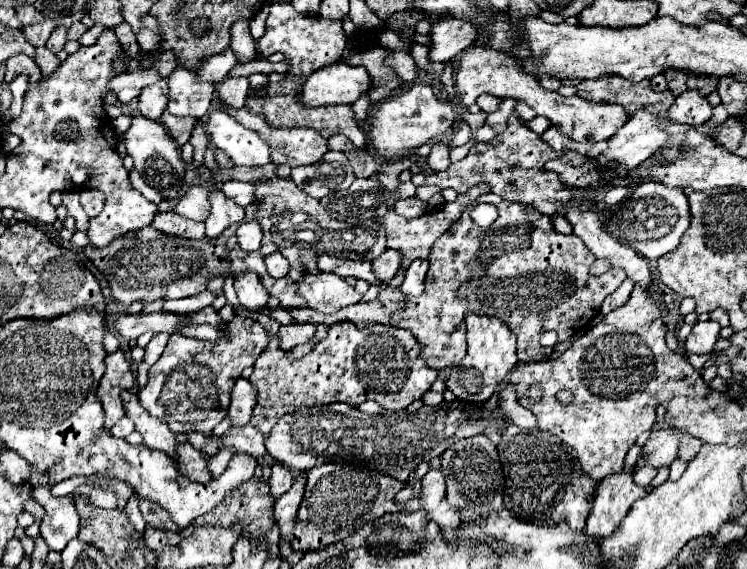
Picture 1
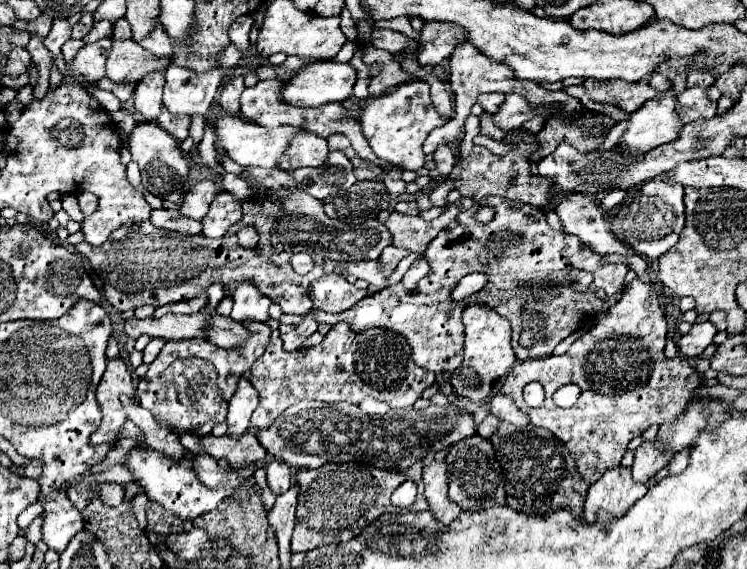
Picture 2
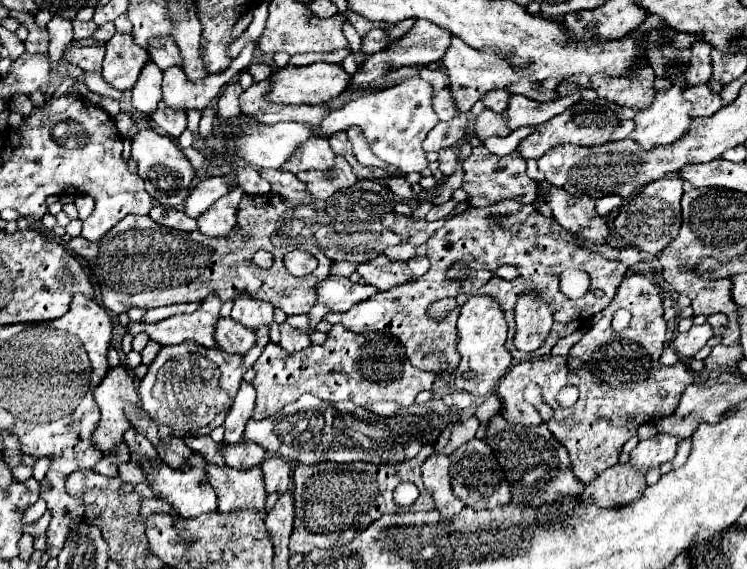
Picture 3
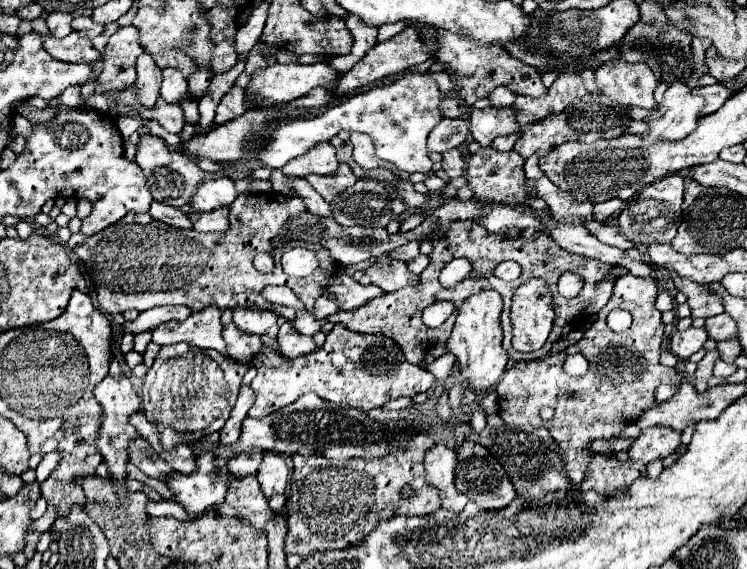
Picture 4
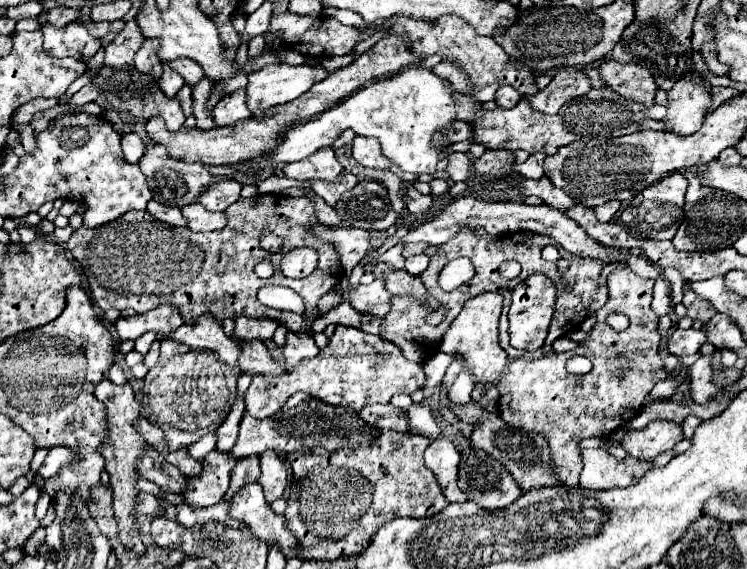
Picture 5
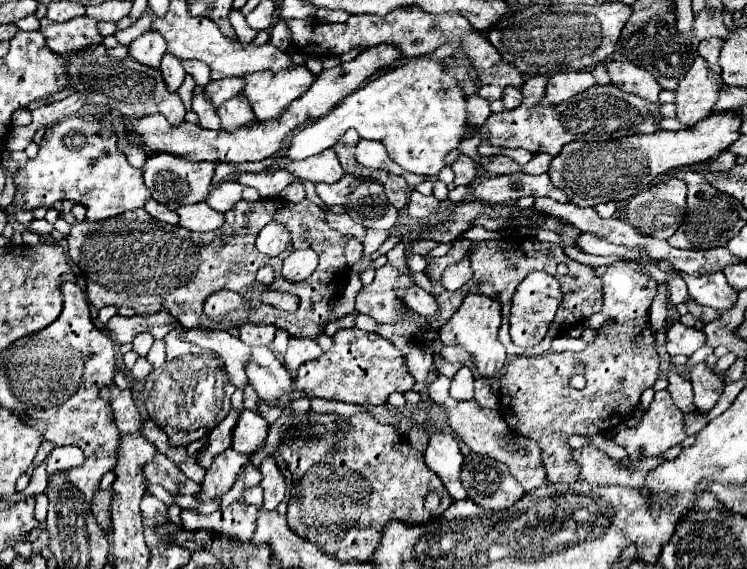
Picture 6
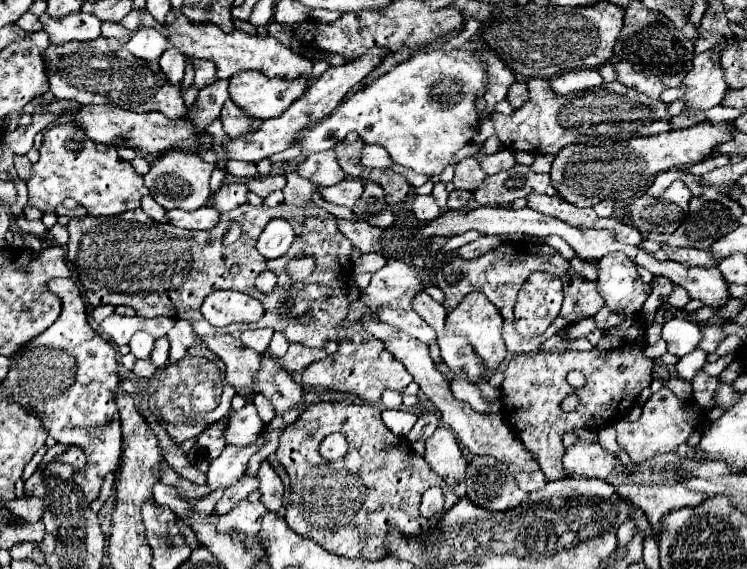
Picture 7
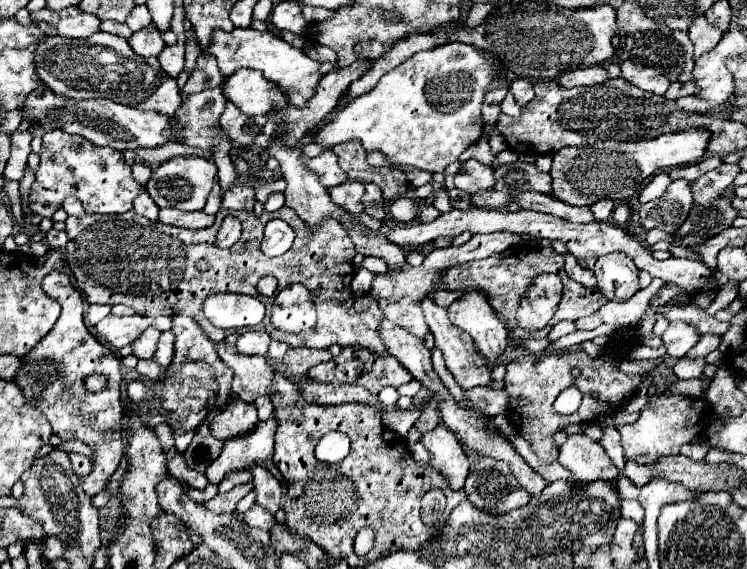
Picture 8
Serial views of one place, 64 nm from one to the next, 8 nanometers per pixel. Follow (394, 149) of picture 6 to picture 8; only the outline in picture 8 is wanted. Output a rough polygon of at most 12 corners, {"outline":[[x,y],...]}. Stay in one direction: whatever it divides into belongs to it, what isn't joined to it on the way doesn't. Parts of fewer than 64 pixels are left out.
{"outline":[[452,42],[318,130],[444,172],[482,136],[490,60]]}

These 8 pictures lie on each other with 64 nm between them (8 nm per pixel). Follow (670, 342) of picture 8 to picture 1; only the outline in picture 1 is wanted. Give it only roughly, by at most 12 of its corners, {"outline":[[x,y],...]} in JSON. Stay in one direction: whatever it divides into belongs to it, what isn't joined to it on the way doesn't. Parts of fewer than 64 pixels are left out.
{"outline":[[712,320],[698,322],[684,342],[688,354],[710,354],[720,332]]}

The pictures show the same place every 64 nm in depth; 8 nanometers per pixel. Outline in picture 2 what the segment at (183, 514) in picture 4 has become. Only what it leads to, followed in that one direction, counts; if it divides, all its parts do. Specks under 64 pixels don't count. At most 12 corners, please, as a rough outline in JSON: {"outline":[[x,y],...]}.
{"outline":[[136,494],[134,512],[140,528],[146,526],[146,506],[150,500],[146,494]]}

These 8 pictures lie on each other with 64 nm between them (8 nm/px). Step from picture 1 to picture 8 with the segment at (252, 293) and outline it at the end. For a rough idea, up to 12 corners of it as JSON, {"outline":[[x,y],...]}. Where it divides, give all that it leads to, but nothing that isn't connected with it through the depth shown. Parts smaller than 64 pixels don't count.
{"outline":[[244,332],[236,350],[248,356],[266,354],[268,332]]}

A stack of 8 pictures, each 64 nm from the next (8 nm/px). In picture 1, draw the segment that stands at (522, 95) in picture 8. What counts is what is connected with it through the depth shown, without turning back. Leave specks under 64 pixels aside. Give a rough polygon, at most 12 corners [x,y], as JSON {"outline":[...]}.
{"outline":[[484,94],[476,100],[480,110],[496,112],[500,98]]}

